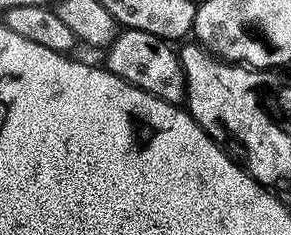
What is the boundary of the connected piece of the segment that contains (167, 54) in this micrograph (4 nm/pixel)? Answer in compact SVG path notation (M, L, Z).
M122 28L109 46L105 47L104 66L116 76L120 76L120 80L176 106L186 100L186 73L179 51L174 49L165 38L152 36L152 32Z

